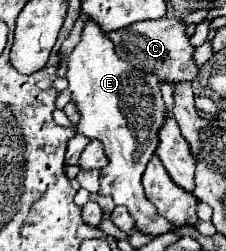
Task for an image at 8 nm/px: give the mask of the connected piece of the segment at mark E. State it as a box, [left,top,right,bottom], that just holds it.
[66,17,174,235]

